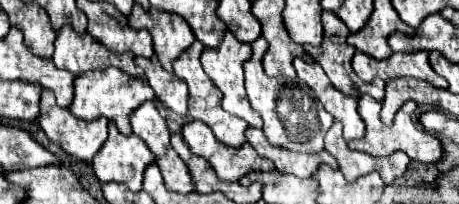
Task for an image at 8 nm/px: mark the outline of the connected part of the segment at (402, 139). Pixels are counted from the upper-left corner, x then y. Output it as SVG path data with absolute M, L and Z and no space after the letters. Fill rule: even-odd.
M360 95L358 97L358 113L362 117L362 121L366 123L366 135L362 139L354 139L354 141L348 141L348 147L350 149L356 149L356 151L364 151L364 153L372 153L372 155L390 155L390 151L404 151L410 159L416 159L416 161L424 161L424 163L434 163L442 157L442 147L440 147L440 141L424 131L424 129L418 129L412 119L410 119L410 113L416 109L416 103L414 101L408 101L400 107L400 111L396 113L394 117L394 123L392 127L386 127L382 121L380 121L380 103L376 99L372 99L370 95Z

